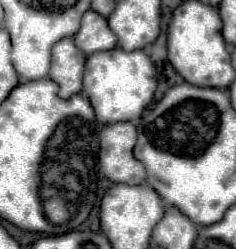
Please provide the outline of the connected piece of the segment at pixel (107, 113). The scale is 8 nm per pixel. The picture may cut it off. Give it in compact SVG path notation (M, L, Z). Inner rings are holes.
M115 48L107 52L95 52L85 62L83 96L91 100L95 118L101 124L139 118L143 110L153 103L155 90L157 90L155 66L143 50L123 52L121 48Z

